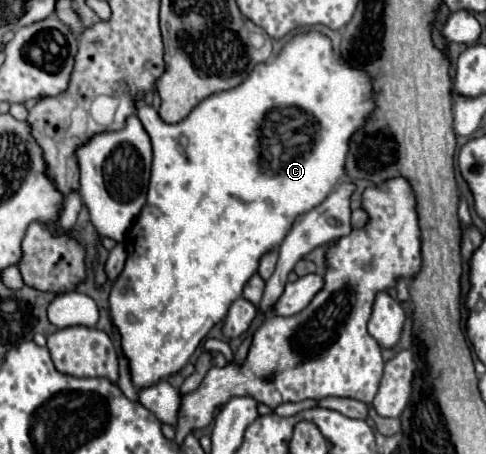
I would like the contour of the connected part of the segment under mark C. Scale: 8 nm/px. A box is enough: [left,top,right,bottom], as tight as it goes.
[109,32,373,388]

